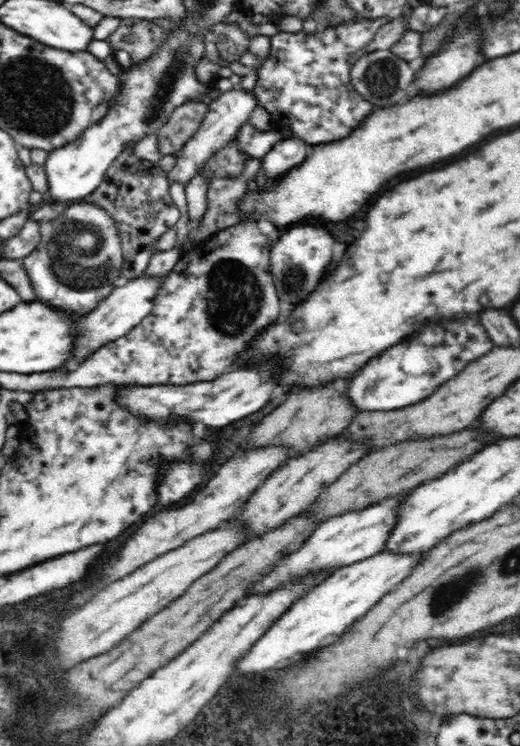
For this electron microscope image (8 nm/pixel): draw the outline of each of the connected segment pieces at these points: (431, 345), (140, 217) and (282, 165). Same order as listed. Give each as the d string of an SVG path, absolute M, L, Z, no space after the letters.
M470 320L466 324L435 324L436 326L428 326L424 332L420 332L422 336L404 340L382 352L382 356L378 355L366 363L348 382L346 399L358 406L358 410L365 411L394 411L410 407L430 396L440 384L454 378L494 347L488 332L477 320Z
M134 143L126 144L123 151L107 168L99 185L90 193L90 200L102 204L103 209L116 221L121 234L124 263L122 274L125 281L142 276L150 258L154 254L154 244L166 229L173 228L180 216L178 206L168 192L167 173L156 163L140 159L134 153Z
M290 137L290 140L283 138L280 142L277 142L260 159L267 184L272 180L282 178L284 174L293 170L300 162L304 162L306 150L309 150L309 146L302 139L298 140L298 138Z

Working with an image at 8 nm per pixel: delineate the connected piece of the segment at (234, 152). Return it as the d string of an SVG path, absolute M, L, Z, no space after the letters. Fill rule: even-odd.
M237 134L230 142L222 144L218 152L214 152L200 170L196 170L196 174L200 173L210 180L212 178L222 181L235 180L244 169L246 162L251 159L251 156L244 154L237 147L236 137Z

